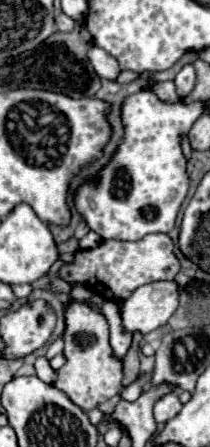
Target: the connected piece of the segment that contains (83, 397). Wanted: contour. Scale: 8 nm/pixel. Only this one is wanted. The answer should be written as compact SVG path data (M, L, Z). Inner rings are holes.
M70 303L66 309L64 343L66 363L56 371L58 377L54 387L66 393L74 405L88 413L122 391L122 363L112 355L108 343L108 323L100 311L90 309L84 303Z

